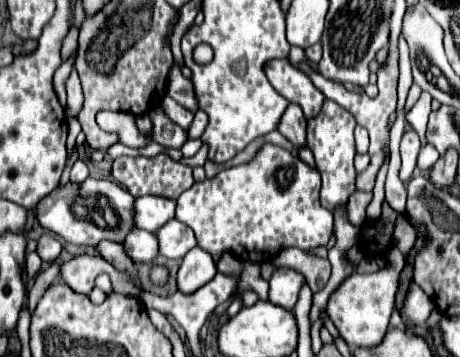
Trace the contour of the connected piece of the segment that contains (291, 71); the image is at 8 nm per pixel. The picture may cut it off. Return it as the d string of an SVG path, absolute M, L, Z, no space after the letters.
M286 58L270 60L264 66L264 72L278 94L288 98L288 102L298 104L304 110L306 118L314 118L320 112L324 94L310 82L306 74L296 70Z

